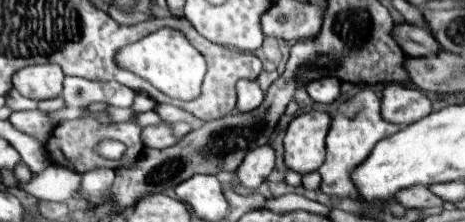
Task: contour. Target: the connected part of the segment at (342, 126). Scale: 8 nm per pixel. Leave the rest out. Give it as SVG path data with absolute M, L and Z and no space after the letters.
M363 89L355 97L351 97L349 101L341 103L337 113L333 115L333 123L331 123L331 129L329 129L329 135L327 135L327 159L319 167L321 191L325 195L347 197L347 199L359 201L357 199L359 193L353 185L351 171L369 157L369 153L373 151L377 141L395 135L399 129L401 129L399 125L393 125L393 123L389 123L381 117L379 97L371 89Z

